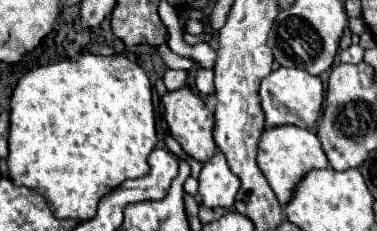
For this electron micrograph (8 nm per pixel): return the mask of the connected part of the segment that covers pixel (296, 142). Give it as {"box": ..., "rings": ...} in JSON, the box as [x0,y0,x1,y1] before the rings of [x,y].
{"box":[257,125,329,207],"rings":[[[283,125],[283,127],[275,127],[275,129],[265,129],[259,141],[259,151],[257,151],[257,163],[263,171],[263,175],[267,177],[273,193],[277,195],[277,201],[281,203],[281,207],[285,207],[295,193],[295,187],[299,185],[299,181],[313,169],[323,169],[329,167],[327,157],[321,149],[321,141],[315,133],[311,133],[309,129],[301,129],[295,125]]]}

